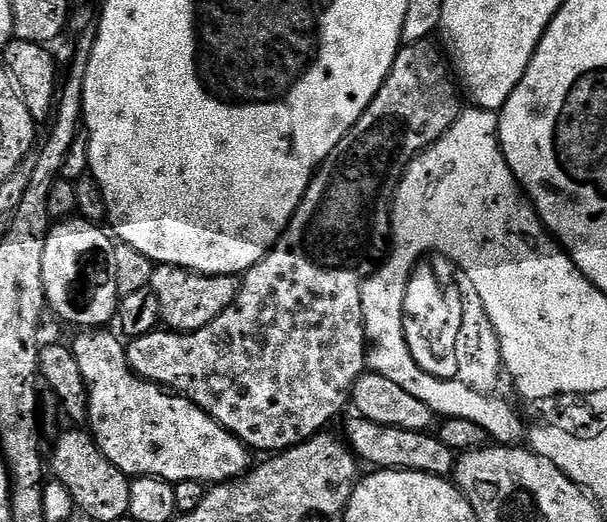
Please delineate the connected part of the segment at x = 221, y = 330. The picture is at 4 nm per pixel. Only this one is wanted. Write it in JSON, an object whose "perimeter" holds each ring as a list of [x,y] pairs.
{"perimeter":[[[421,39],[415,43],[399,46],[398,55],[394,59],[394,64],[384,81],[384,85],[380,85],[376,97],[356,121],[354,128],[342,138],[338,148],[315,171],[314,179],[308,185],[296,213],[290,219],[290,224],[286,226],[286,230],[282,232],[281,237],[271,247],[269,253],[251,271],[245,272],[241,276],[236,301],[232,301],[232,305],[228,305],[228,309],[224,309],[224,313],[220,313],[220,317],[216,317],[211,323],[204,325],[204,329],[185,333],[159,329],[139,339],[129,340],[126,347],[126,360],[131,369],[141,379],[146,379],[149,383],[156,383],[159,387],[169,389],[171,392],[181,395],[182,398],[190,400],[201,411],[212,416],[223,429],[232,432],[241,443],[246,444],[247,448],[253,449],[255,452],[257,452],[256,450],[266,451],[265,453],[287,451],[288,448],[295,447],[297,443],[303,443],[304,440],[325,432],[329,428],[326,426],[345,407],[348,407],[352,399],[351,388],[367,370],[368,344],[366,341],[366,326],[364,325],[364,309],[362,308],[362,287],[366,284],[366,280],[378,270],[383,260],[387,258],[388,244],[392,239],[394,196],[397,195],[398,187],[402,183],[410,164],[422,152],[427,151],[456,122],[458,116],[464,110],[464,104],[458,100],[458,95],[460,96],[459,84],[452,78],[451,68],[448,66],[439,44],[435,43],[430,39]]]}

